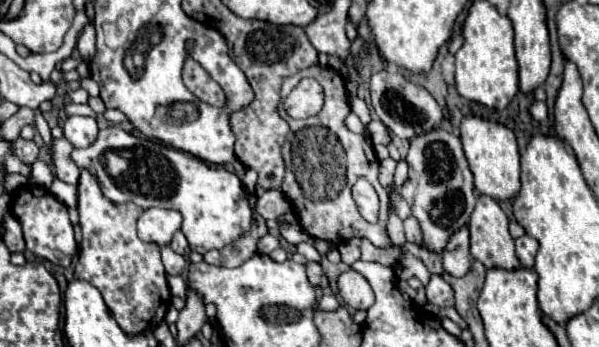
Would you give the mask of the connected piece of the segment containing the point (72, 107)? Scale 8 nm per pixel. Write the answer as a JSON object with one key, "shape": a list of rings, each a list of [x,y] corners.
{"shape":[[[67,104],[67,106],[65,106],[65,112],[67,112],[67,116],[71,116],[71,114],[81,114],[81,116],[97,118],[97,114],[89,108],[89,104]]]}

